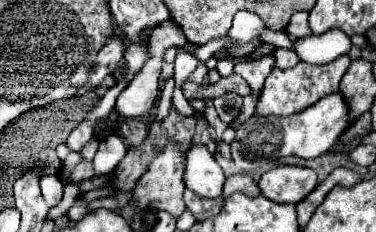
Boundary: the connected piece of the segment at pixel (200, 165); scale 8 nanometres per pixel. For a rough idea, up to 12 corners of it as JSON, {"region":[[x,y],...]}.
{"region":[[191,146],[183,180],[197,196],[221,196],[225,174],[205,146]]}

